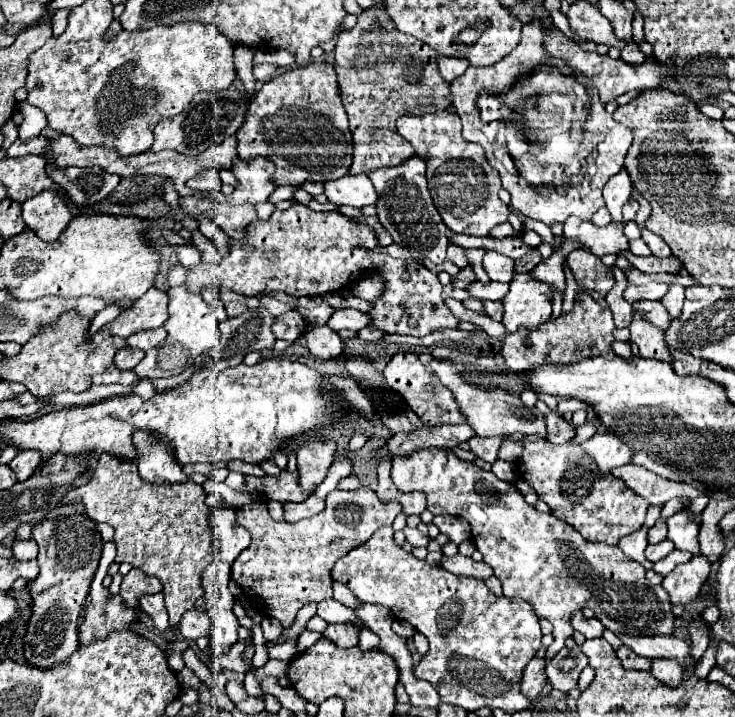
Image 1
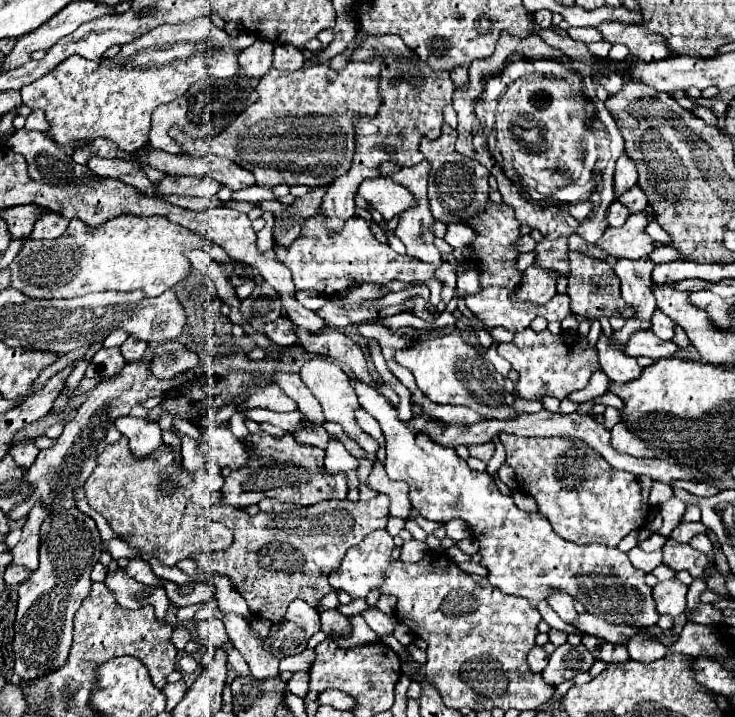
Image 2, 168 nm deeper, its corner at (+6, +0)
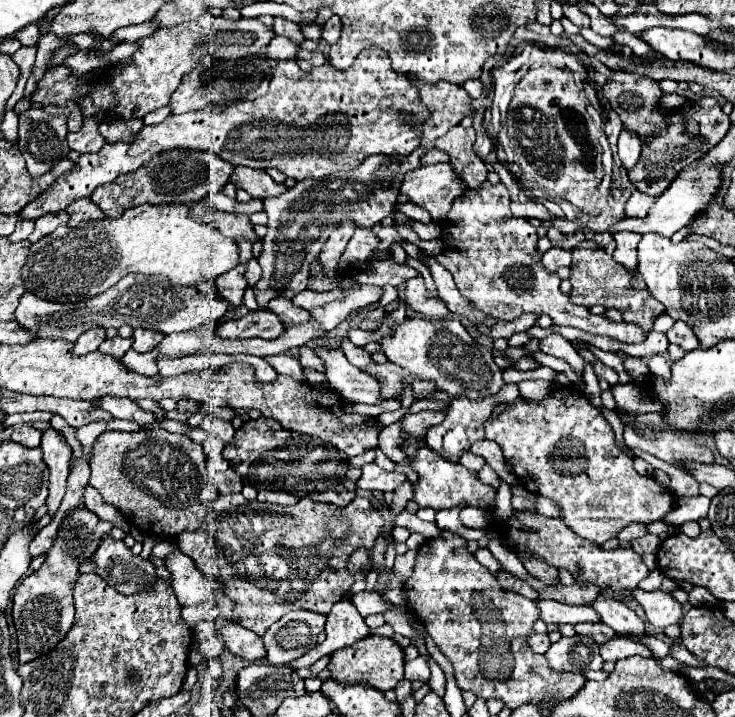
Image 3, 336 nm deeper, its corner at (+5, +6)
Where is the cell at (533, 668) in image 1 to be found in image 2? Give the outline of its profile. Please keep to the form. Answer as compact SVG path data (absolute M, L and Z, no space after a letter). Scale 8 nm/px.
M534 646L532 650L530 650L530 654L528 654L528 664L530 664L530 668L534 670L534 672L542 672L544 668L546 668L546 664L548 664L548 654L544 652L544 648L542 646Z

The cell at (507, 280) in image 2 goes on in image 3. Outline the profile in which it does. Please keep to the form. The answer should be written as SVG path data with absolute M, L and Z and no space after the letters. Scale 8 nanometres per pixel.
M485 182L479 190L467 190L459 196L443 222L443 234L447 238L443 240L443 252L437 260L453 274L459 292L471 300L471 304L507 322L527 312L547 314L557 326L573 326L587 334L609 336L625 344L639 344L649 336L649 332L643 332L637 324L613 322L605 316L591 314L585 306L571 304L571 298L559 288L559 276L541 266L537 230L527 218L513 216L509 204L509 192L503 184L493 186Z

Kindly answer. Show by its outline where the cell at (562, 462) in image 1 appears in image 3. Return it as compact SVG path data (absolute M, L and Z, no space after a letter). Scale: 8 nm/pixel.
M575 386L553 388L553 394L543 402L515 400L501 416L485 420L485 436L501 446L505 460L511 464L523 486L533 494L553 500L561 510L563 524L585 540L603 544L633 522L651 524L673 510L673 494L669 498L669 492L651 476L641 476L633 470L633 460L617 448L609 422Z

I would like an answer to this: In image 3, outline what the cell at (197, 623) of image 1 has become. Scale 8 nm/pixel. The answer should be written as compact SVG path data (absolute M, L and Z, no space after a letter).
M225 622L219 628L219 636L225 642L225 648L243 658L245 662L257 662L265 658L265 646L263 646L263 638L257 636L255 632L243 628L241 624L235 622Z

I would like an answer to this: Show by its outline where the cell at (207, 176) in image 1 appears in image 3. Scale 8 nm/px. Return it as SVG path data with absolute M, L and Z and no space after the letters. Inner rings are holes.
M173 150L165 152L161 156L155 156L151 164L145 164L143 168L119 176L111 184L99 186L91 200L103 210L107 218L119 218L123 210L131 206L139 206L145 202L159 204L159 202L197 202L201 198L207 198L213 192L223 190L223 186L229 182L229 176L233 172L233 164L227 164L213 152L185 152L185 150ZM161 194L161 196L159 196ZM185 194L185 196L181 196ZM183 198L183 200L181 200Z

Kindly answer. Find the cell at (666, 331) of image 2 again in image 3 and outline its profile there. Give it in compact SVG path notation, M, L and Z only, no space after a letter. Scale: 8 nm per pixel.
M675 320L673 328L671 328L671 330L667 330L667 338L669 338L669 342L679 344L685 352L695 350L695 348L699 346L699 340L695 338L693 330L691 330L687 324L683 324L681 320Z

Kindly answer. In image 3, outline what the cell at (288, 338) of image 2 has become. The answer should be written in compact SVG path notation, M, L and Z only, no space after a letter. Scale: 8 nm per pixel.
M259 310L259 312L247 312L245 316L227 320L221 326L215 326L215 334L221 334L221 338L279 338L285 332L283 322L275 312Z

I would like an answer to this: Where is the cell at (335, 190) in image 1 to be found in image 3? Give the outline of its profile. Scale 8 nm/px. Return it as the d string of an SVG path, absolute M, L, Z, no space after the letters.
M449 164L423 166L407 172L403 184L399 186L399 194L405 194L413 204L425 208L437 224L443 224L447 212L451 210L453 198L463 192L465 184Z

